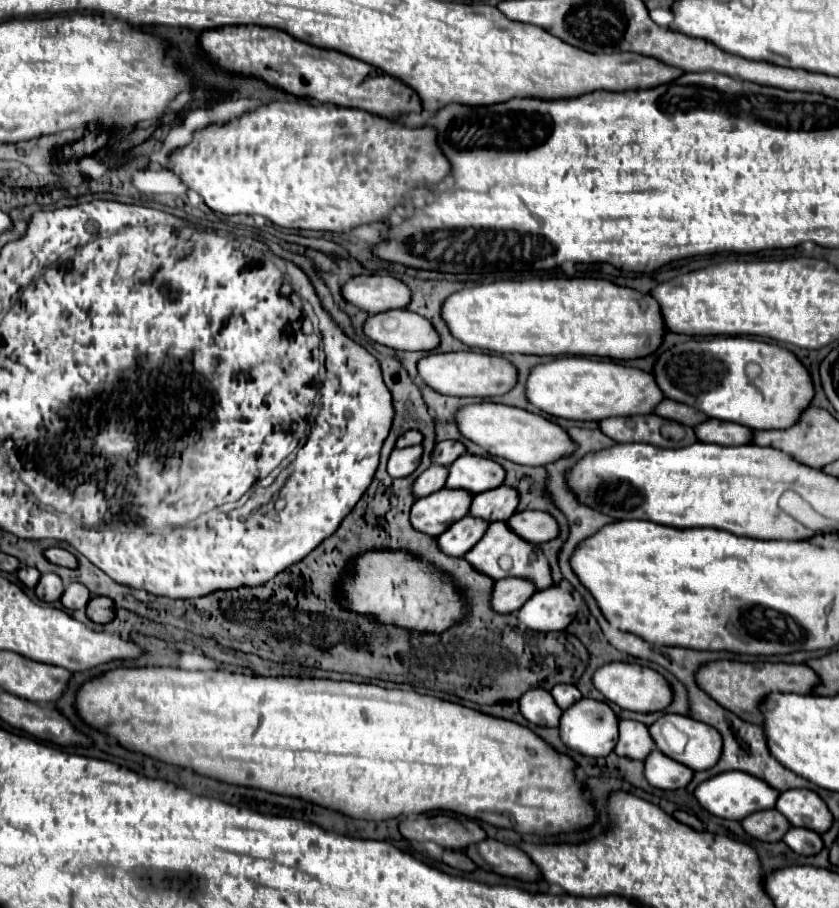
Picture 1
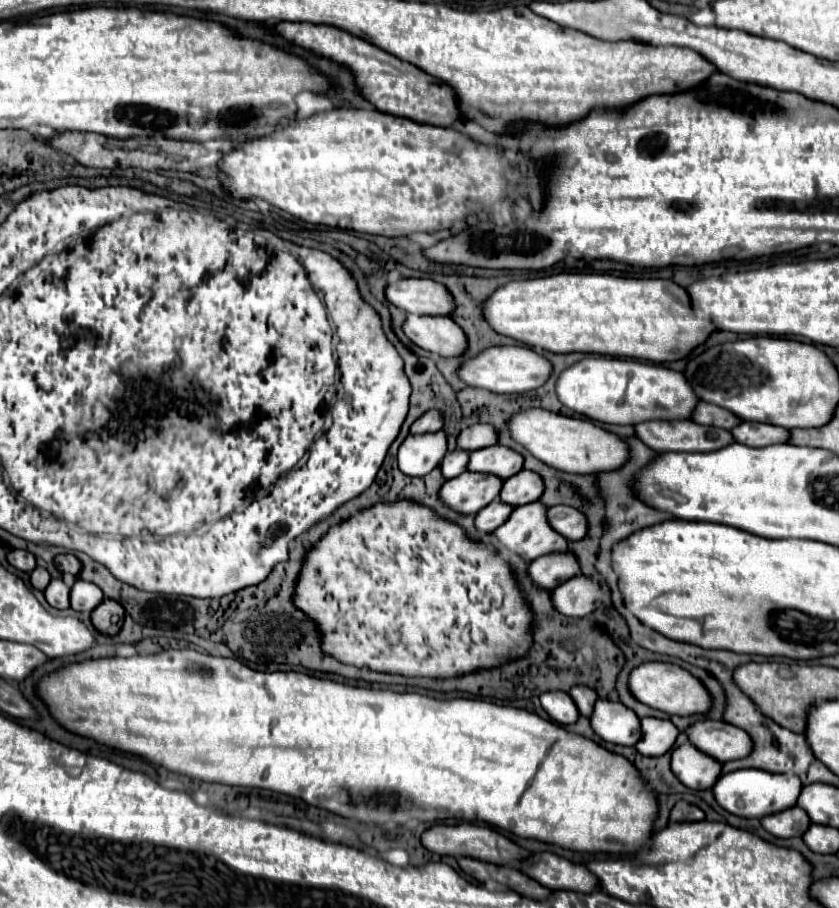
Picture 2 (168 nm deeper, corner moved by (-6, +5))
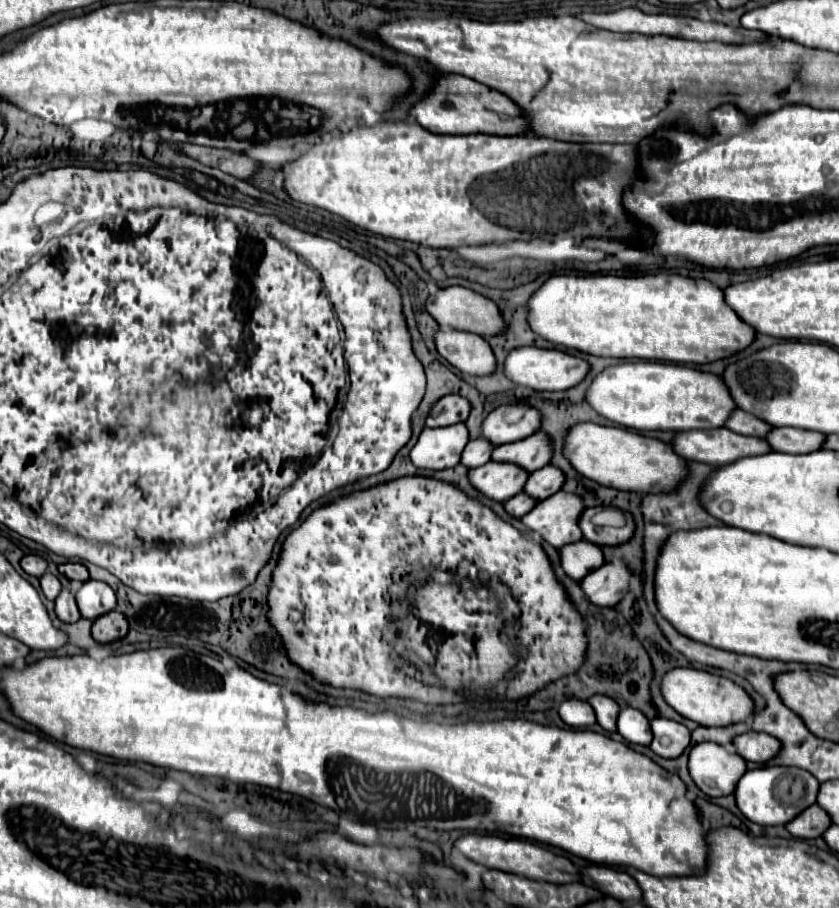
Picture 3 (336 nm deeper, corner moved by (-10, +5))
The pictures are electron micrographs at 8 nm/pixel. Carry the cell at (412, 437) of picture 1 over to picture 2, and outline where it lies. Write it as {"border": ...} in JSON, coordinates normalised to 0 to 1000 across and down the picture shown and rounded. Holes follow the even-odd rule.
{"border":[[[520,452],[508,454],[505,458],[501,458],[491,469],[489,469],[489,478],[508,478],[508,476],[522,476],[527,471],[527,456]]]}

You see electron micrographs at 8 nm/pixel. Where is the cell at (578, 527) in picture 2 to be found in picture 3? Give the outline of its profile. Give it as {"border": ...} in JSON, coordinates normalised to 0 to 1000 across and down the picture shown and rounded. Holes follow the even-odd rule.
{"border":[[[701,559],[694,570],[691,570],[691,581],[696,586],[696,593],[713,599],[713,601],[739,601],[744,597],[749,597],[756,586],[758,586],[758,577],[756,573],[749,573],[749,577],[744,581],[722,581],[722,579],[710,579],[706,575],[706,568],[713,564],[713,559]]]}

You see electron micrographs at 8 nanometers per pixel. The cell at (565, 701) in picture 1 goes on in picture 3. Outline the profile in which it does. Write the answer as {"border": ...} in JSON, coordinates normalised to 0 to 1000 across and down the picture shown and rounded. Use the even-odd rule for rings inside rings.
{"border":[[[710,764],[710,769],[703,769],[701,773],[710,784],[713,797],[725,806],[734,806],[734,791],[739,786],[739,778],[729,769],[715,764]]]}

